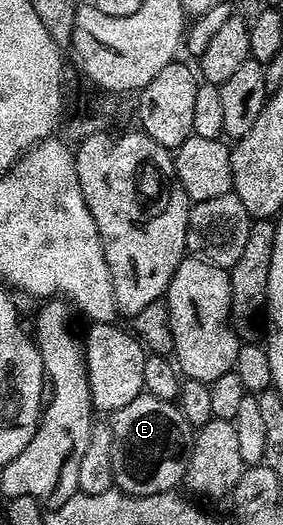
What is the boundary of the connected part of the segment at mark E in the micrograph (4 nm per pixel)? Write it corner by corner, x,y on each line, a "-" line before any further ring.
149,394
132,398
128,406
108,420
112,430
114,488
130,496
173,492
185,481
188,462
194,453
195,429
184,418
177,403

